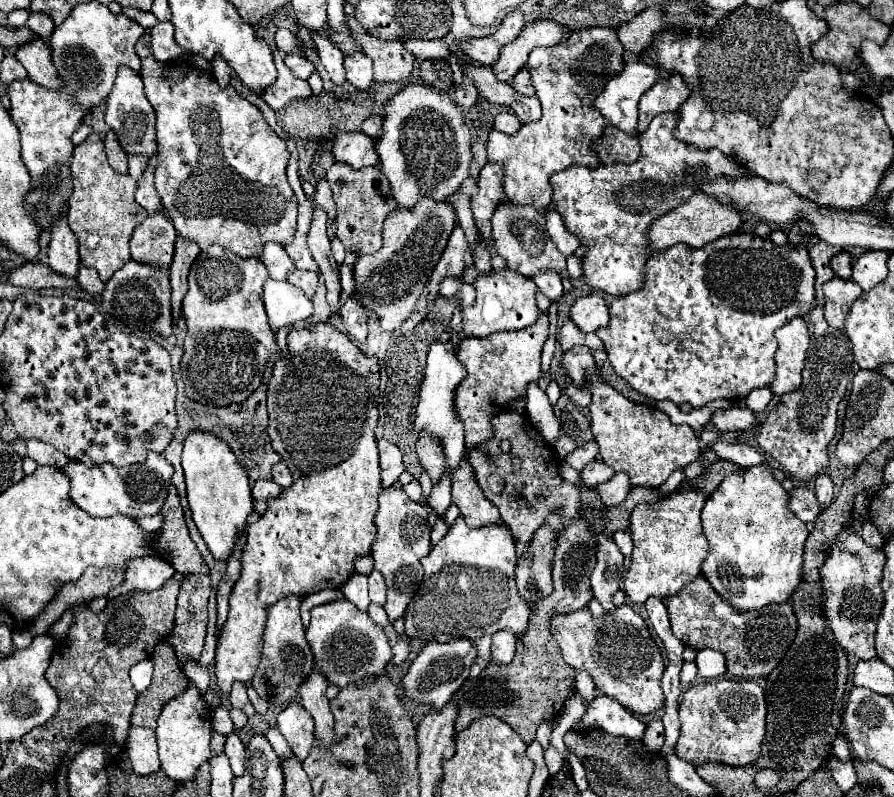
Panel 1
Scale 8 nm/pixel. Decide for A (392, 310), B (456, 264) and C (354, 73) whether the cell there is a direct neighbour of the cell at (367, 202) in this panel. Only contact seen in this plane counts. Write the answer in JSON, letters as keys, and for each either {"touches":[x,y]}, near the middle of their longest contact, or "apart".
{"A":{"touches":[381,234]},"B":"apart","C":"apart"}

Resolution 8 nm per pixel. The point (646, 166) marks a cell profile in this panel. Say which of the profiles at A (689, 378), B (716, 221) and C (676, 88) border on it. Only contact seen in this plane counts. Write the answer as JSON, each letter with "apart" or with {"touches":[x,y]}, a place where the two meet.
{"A":{"touches":[644,279]},"B":{"touches":[663,215]},"C":{"touches":[655,116]}}

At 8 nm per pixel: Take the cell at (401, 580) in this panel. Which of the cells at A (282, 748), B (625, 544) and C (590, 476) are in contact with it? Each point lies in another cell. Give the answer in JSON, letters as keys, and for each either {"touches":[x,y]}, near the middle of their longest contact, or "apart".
{"A":"apart","B":"apart","C":"apart"}

